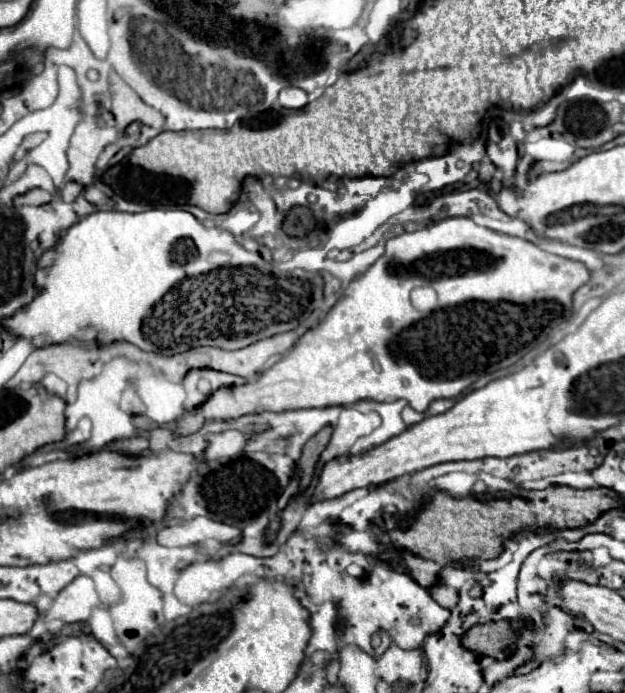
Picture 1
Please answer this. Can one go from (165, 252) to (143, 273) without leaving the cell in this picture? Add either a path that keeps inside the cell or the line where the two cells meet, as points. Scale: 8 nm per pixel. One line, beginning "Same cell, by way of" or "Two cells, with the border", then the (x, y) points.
Same cell, by way of (149, 258)

